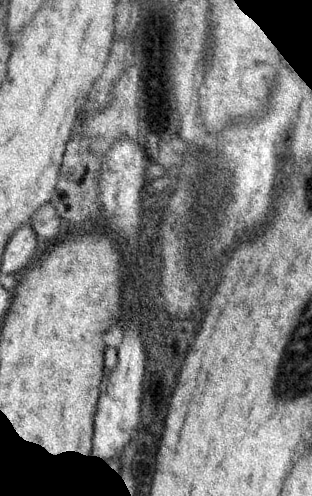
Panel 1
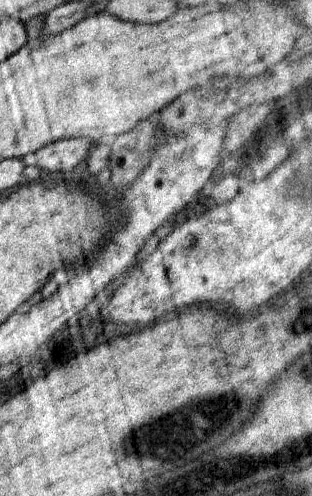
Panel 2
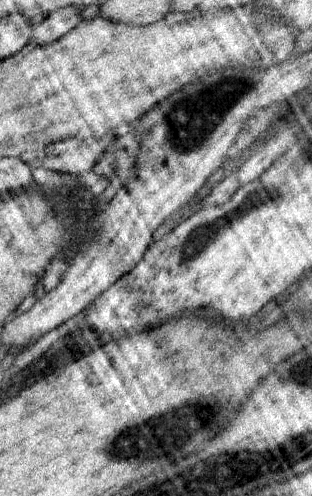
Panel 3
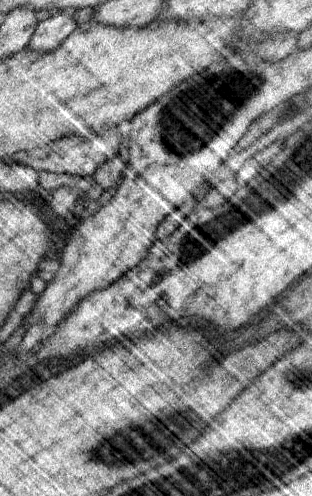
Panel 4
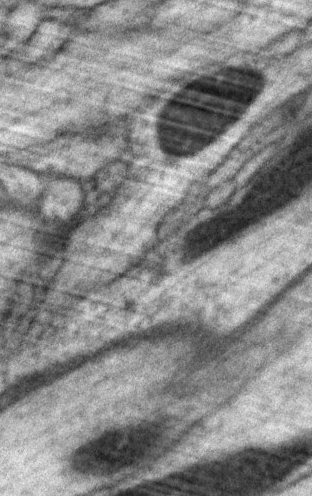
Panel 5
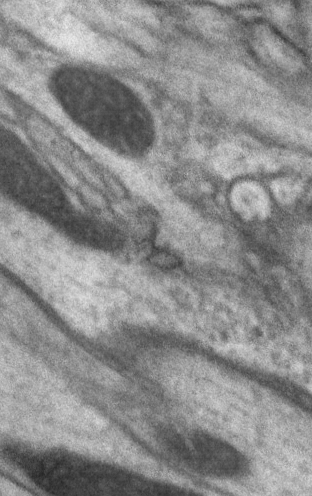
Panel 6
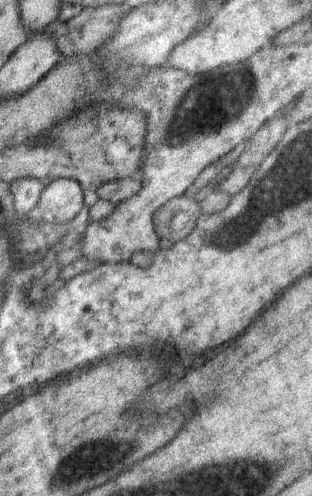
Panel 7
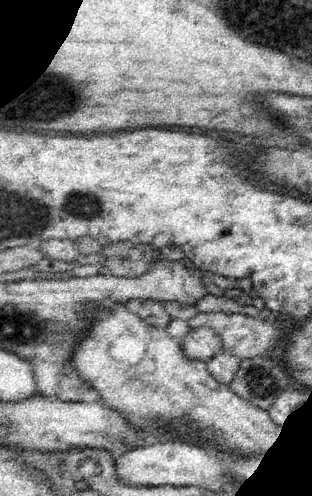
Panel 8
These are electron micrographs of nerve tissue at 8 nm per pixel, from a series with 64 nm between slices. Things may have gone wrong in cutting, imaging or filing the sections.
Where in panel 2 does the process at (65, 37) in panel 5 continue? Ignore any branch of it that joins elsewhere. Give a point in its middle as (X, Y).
(60, 20)

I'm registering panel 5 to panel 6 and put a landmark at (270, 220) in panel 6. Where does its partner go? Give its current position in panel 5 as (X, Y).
(41, 220)

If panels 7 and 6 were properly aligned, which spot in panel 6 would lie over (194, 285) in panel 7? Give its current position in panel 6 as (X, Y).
(117, 285)

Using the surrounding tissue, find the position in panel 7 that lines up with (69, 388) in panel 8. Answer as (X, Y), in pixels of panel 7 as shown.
(138, 84)

